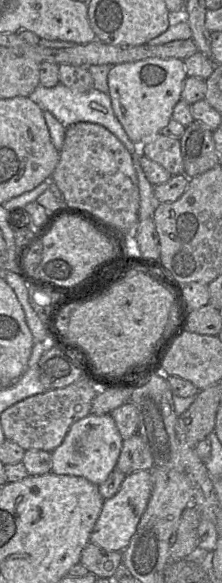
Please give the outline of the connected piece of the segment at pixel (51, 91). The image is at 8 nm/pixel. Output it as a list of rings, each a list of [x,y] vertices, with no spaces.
[[[58,83],[50,88],[38,85],[29,95],[29,98],[43,111],[52,113],[64,127],[69,127],[78,122],[99,124],[116,136],[124,144],[130,154],[141,152],[141,144],[135,144],[128,138],[123,126],[113,112],[111,99],[106,93],[97,89],[91,89],[87,92],[74,92],[63,84]]]

